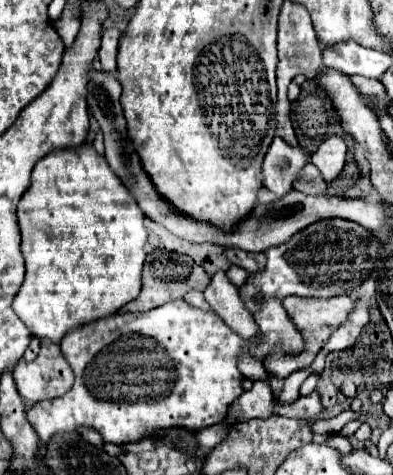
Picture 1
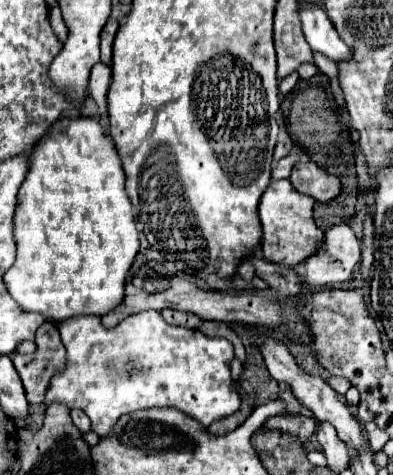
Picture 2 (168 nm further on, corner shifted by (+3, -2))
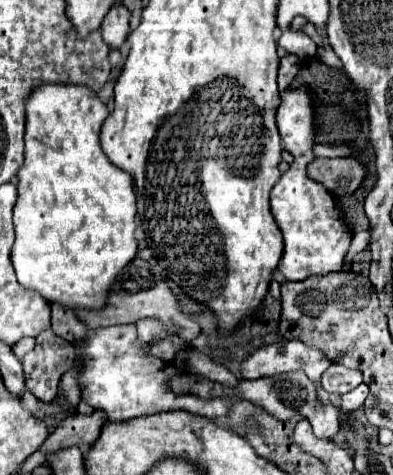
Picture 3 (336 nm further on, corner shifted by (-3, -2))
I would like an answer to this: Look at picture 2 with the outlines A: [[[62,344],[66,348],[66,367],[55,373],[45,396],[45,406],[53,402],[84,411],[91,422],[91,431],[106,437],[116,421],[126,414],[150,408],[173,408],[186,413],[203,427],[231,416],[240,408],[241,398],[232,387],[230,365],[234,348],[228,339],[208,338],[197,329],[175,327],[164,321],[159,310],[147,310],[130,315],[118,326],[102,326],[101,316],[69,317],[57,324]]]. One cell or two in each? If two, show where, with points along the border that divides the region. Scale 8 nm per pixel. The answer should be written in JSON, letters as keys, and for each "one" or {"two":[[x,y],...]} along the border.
{"A":"one"}

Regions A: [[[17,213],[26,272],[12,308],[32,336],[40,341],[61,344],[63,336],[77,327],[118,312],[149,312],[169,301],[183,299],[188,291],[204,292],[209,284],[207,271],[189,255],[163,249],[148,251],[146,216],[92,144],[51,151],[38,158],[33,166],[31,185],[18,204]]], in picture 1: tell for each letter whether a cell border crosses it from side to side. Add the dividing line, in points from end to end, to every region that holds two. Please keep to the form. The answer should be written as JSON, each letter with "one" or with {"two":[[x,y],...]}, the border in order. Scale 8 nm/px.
{"A":{"two":[[147,250],[142,268],[140,291],[120,311]]}}

